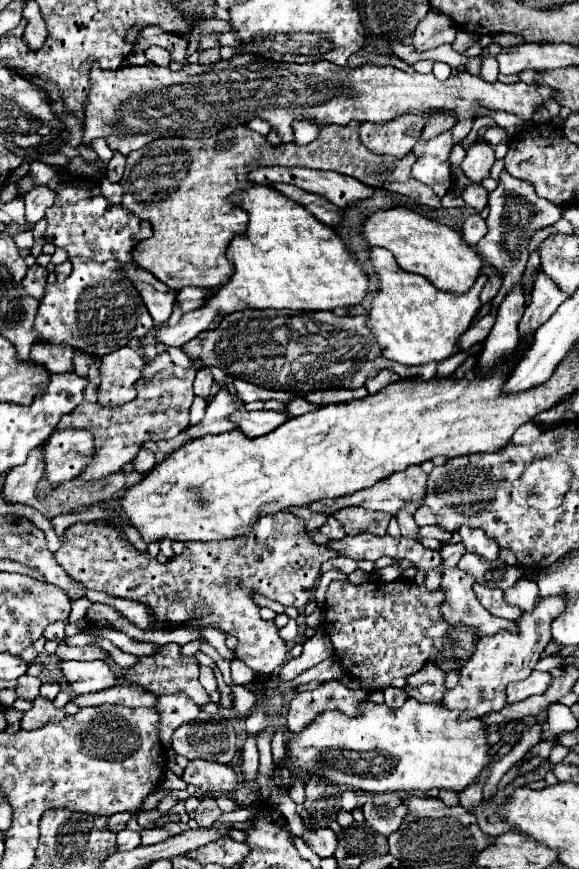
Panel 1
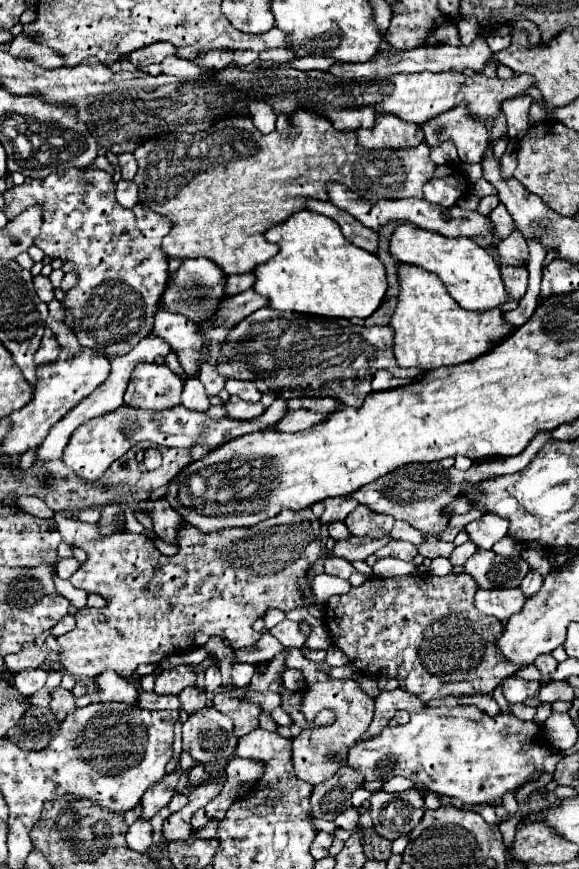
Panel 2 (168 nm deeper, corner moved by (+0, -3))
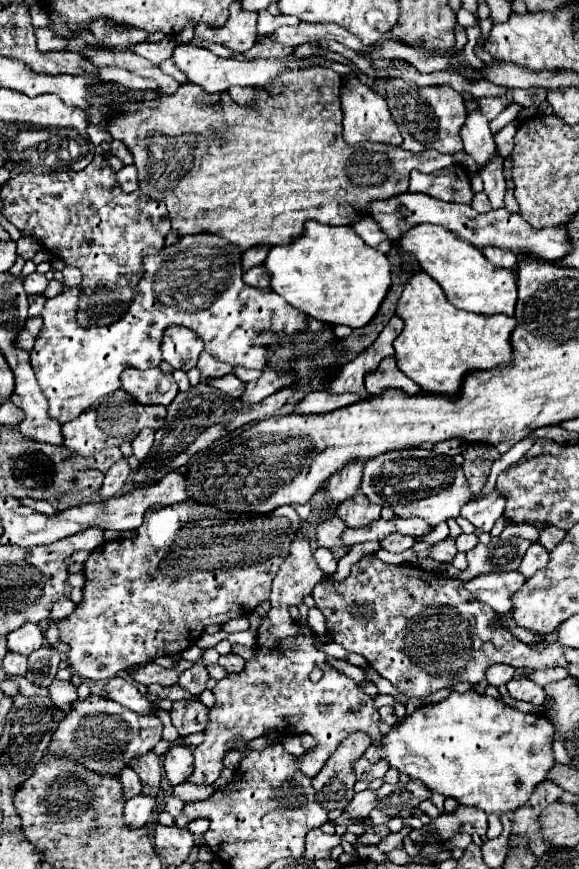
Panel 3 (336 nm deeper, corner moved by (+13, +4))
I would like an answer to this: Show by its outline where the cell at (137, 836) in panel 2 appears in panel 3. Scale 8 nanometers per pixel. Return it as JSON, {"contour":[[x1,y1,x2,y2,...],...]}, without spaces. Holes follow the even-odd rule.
{"contour":[[134,795,132,799,126,801,126,809,124,809,124,819,128,823,128,827,142,827,146,825,146,821,150,819,152,811,156,807,156,799,150,795]]}

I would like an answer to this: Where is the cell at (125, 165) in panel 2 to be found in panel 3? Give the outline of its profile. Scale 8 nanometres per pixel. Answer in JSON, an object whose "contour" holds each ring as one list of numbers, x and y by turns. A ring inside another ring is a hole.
{"contour":[[112,141,112,155,116,155,116,157,120,157,122,161,124,161,124,165,130,165,130,163,134,163,134,157,130,155,130,151,126,149,126,145,124,143,118,143,118,141]]}

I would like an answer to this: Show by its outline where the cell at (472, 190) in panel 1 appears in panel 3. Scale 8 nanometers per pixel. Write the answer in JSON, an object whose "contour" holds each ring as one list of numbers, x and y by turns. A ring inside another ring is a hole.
{"contour":[[476,193,474,199,472,199,472,209,478,211,478,213,488,213,492,207,490,207,490,201,486,199,486,193]]}

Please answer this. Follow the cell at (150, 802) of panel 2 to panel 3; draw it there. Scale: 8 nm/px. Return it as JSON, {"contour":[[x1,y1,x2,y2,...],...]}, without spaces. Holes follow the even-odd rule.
{"contour":[[148,751,146,755,142,755,142,759,134,759,134,763,130,763,130,767,140,775,142,783,146,785,160,785,162,779,162,765,160,765,160,757,154,751]]}

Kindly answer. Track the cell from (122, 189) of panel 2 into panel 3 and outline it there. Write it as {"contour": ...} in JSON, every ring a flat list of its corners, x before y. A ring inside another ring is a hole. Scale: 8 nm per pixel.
{"contour":[[128,165,128,167,120,169,116,175,118,175,118,181,120,181,122,191,130,193,130,191,136,191,138,189,138,173,136,173,136,167,134,165]]}

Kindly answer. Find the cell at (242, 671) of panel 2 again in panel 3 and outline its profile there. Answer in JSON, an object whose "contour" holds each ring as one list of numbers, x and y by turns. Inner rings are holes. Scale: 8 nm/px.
{"contour":[[230,653,230,655,224,655,224,657,220,657,220,661,218,661,228,673,240,673,242,669,244,669,244,659,240,657,240,655,234,655,234,653]]}

